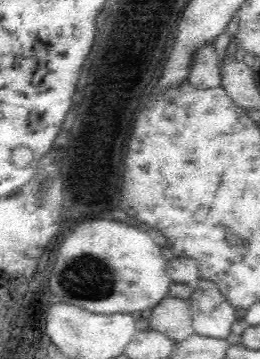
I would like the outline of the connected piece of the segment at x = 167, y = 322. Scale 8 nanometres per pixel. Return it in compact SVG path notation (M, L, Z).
M168 295L152 309L148 322L148 328L163 333L174 343L185 341L194 335L189 300Z

